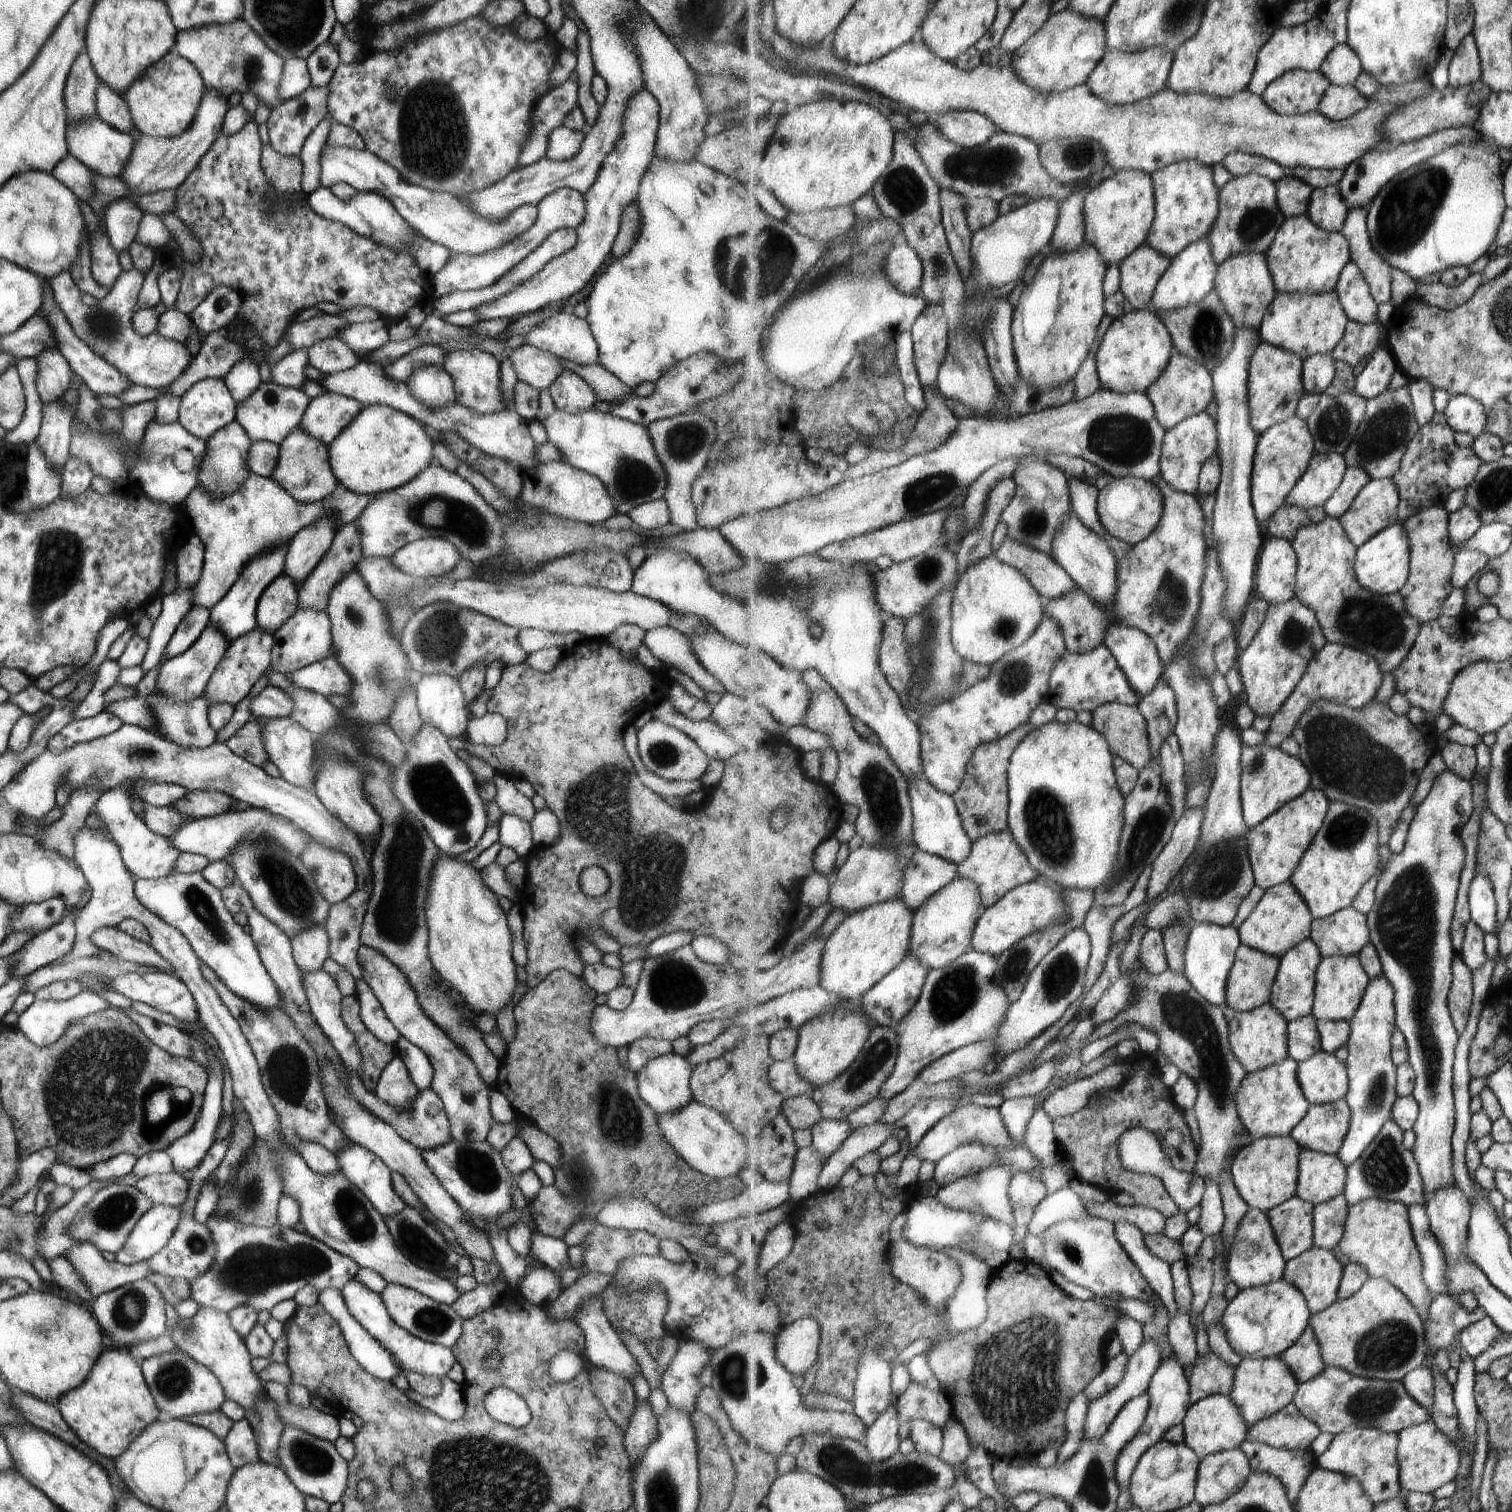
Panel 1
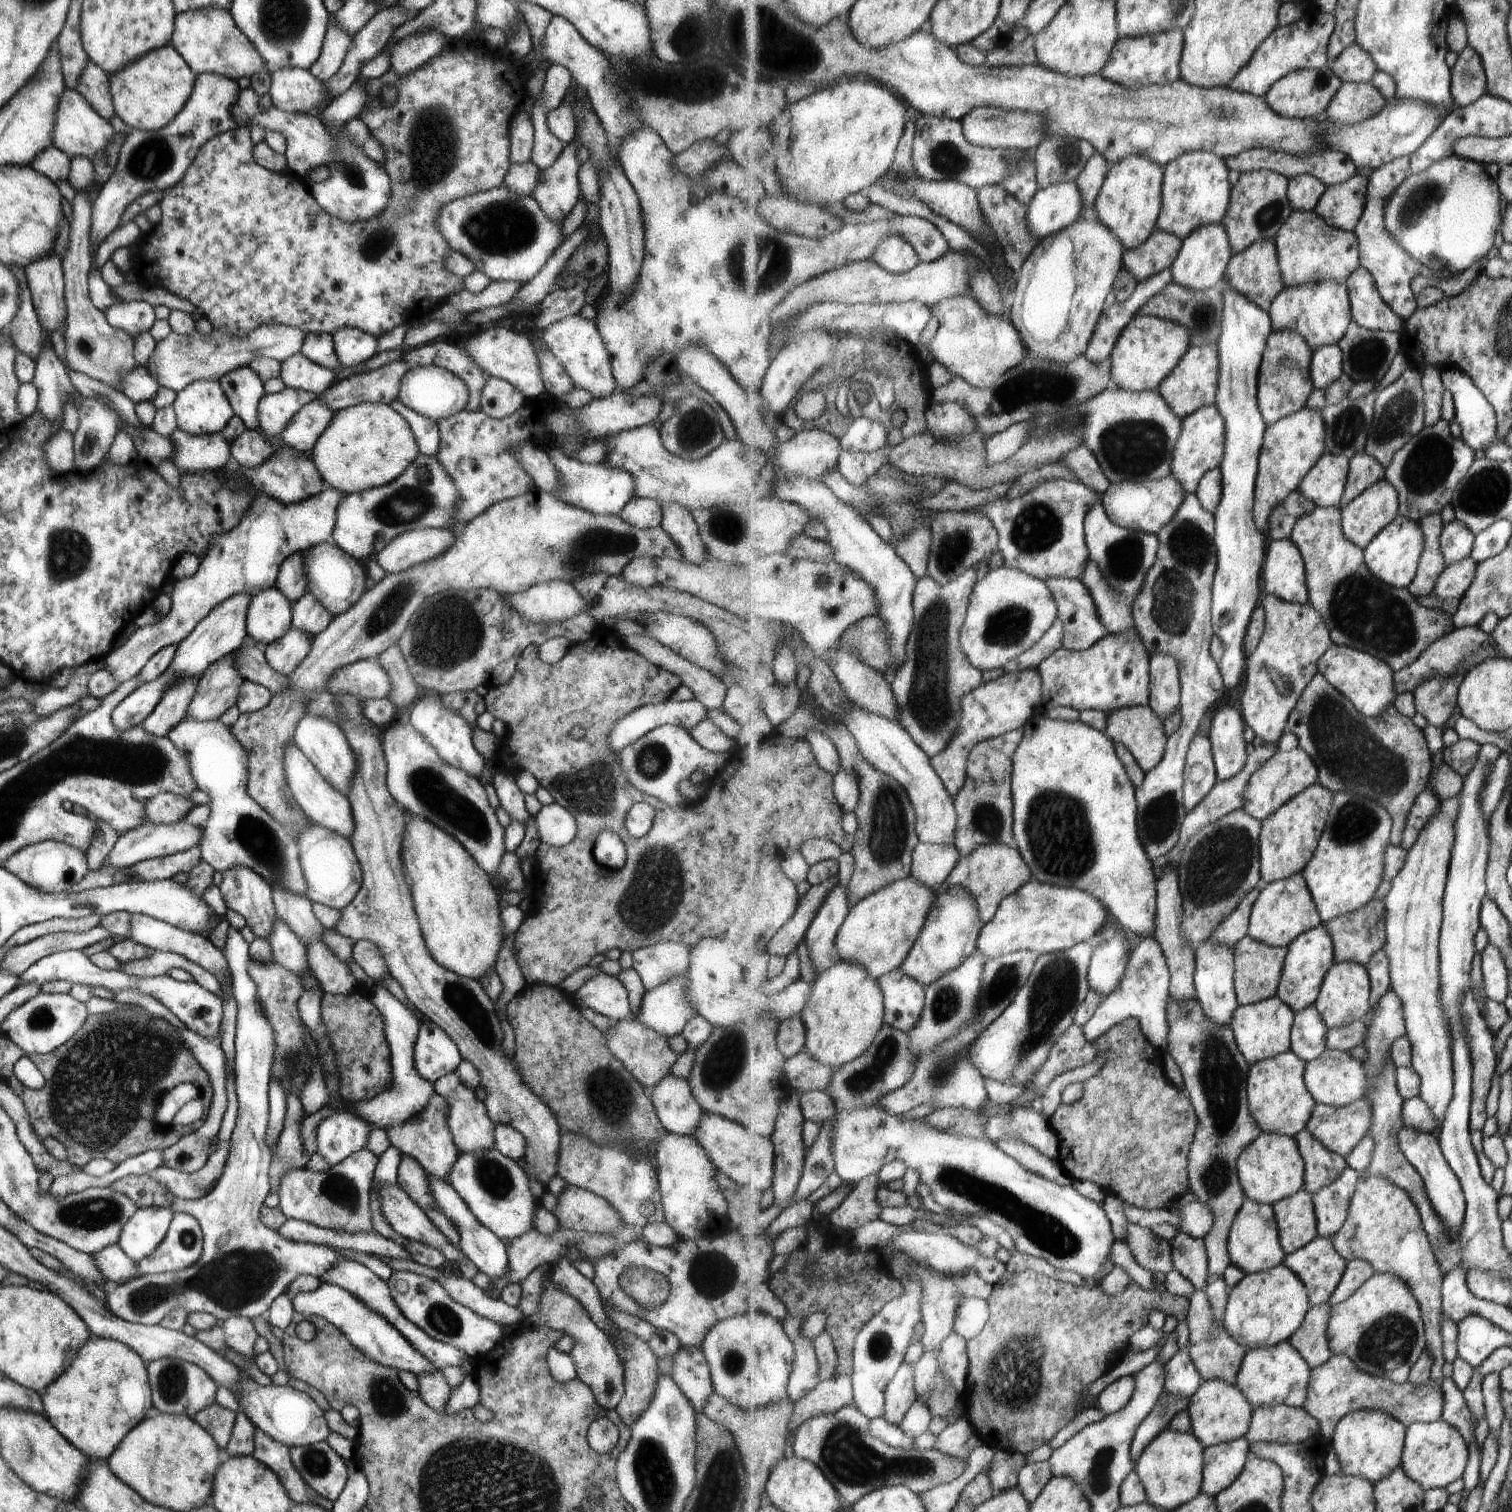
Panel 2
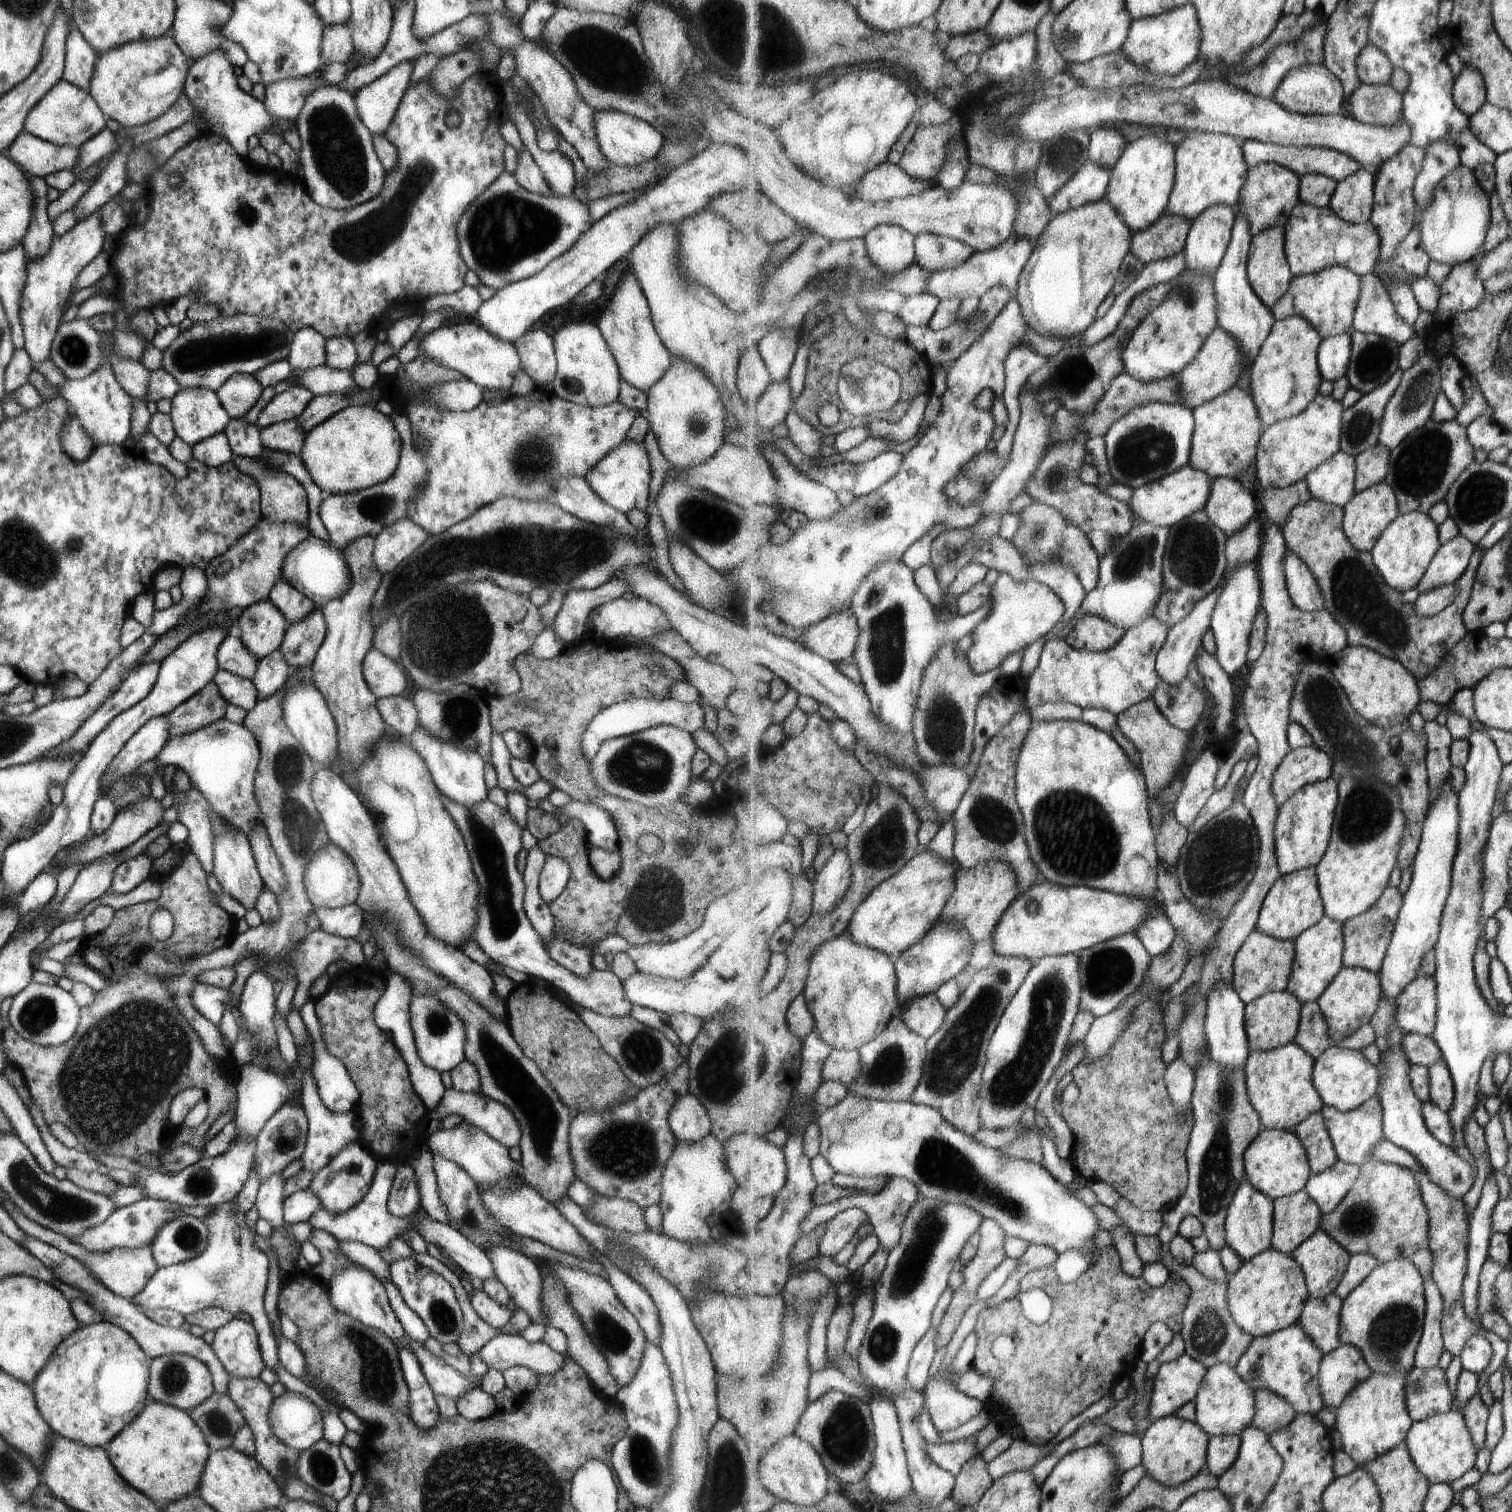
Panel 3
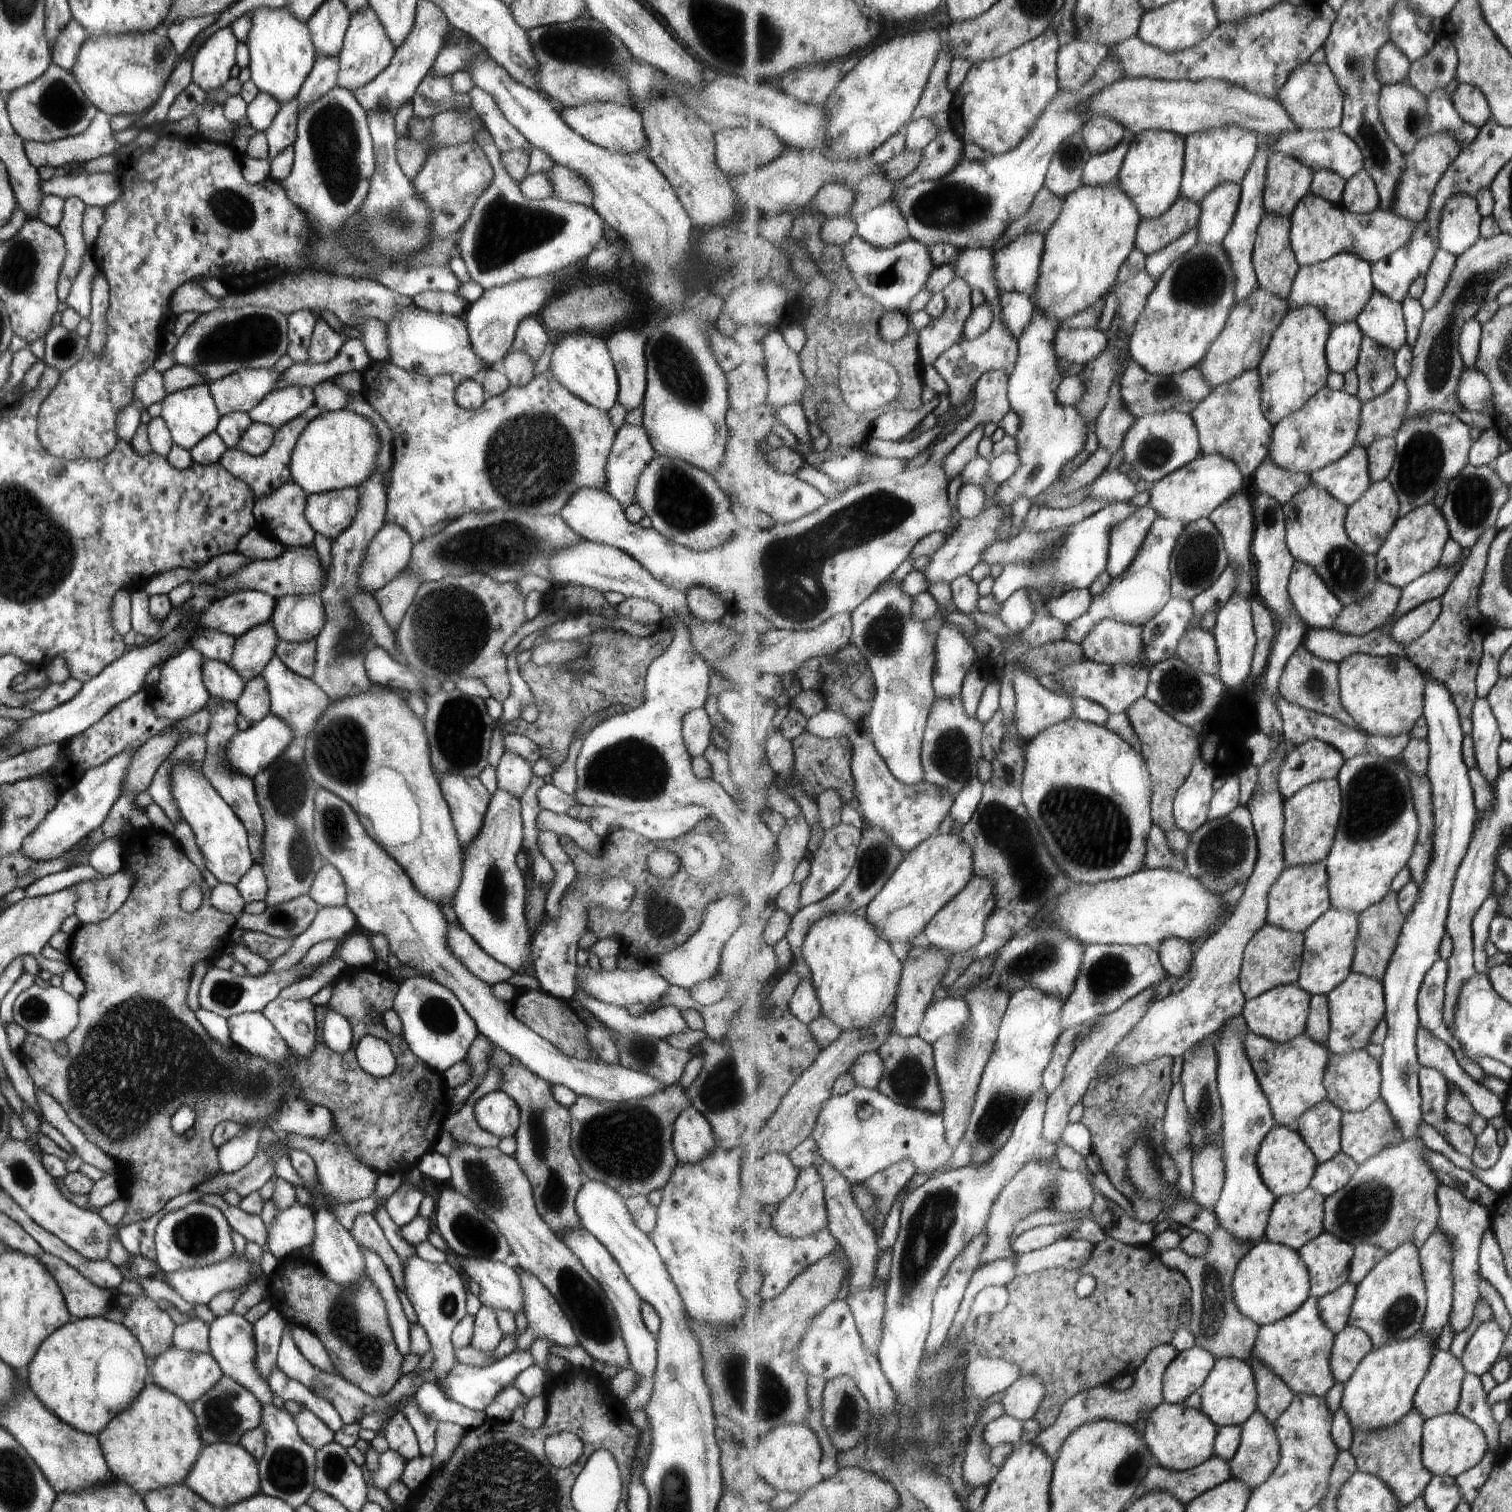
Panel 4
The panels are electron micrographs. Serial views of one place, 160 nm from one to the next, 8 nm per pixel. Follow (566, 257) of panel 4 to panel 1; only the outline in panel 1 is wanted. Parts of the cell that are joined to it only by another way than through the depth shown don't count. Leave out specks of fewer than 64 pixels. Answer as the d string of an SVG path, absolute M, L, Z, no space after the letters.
M326 144L320 149L318 160L320 166L320 184L330 188L335 183L345 183L356 191L371 191L386 198L397 214L420 235L431 242L440 244L453 252L475 255L504 245L504 242L521 235L536 219L537 209L534 204L518 206L504 220L498 223L487 221L476 215L459 197L449 193L430 191L412 185L401 178L395 167L389 166L367 149L348 149L347 147L328 148Z

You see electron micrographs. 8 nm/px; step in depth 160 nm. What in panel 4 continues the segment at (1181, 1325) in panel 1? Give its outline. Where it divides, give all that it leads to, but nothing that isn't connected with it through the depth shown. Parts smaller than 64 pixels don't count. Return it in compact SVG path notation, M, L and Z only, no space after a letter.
M1197 1345L1183 1351L1165 1371L1162 1388L1165 1403L1183 1404L1192 1394L1201 1392L1216 1360L1208 1350Z

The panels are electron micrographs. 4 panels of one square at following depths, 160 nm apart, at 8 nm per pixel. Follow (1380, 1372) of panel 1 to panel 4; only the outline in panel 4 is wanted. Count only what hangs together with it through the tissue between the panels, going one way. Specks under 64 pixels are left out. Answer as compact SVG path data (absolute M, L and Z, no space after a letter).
M1407 1243L1390 1252L1357 1287L1350 1324L1367 1331L1374 1350L1415 1337L1422 1330L1428 1308L1428 1290L1420 1250Z

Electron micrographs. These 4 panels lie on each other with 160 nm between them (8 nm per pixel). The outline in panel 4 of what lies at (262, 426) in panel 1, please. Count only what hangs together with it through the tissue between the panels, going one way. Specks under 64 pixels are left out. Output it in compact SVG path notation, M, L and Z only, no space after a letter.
M290 386L269 391L247 414L253 423L278 429L313 404L312 387Z

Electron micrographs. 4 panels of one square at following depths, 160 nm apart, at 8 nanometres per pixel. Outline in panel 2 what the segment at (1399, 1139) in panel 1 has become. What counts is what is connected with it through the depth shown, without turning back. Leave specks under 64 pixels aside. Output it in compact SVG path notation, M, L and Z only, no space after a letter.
M1391 1052L1390 1056L1386 1057L1386 1061L1388 1065L1379 1075L1371 1098L1372 1106L1374 1107L1374 1117L1370 1132L1372 1133L1372 1139L1375 1143L1375 1150L1373 1151L1371 1164L1365 1172L1373 1177L1388 1178L1389 1181L1393 1182L1393 1184L1399 1188L1405 1189L1405 1192L1407 1192L1415 1203L1415 1206L1420 1210L1426 1233L1430 1236L1431 1242L1433 1242L1433 1248L1437 1247L1438 1249L1442 1249L1442 1246L1452 1241L1453 1237L1448 1235L1444 1230L1442 1221L1433 1210L1424 1180L1420 1177L1417 1170L1415 1170L1415 1167L1409 1162L1409 1159L1402 1153L1401 1147L1399 1146L1398 1134L1405 1126L1402 1115L1404 1098L1401 1096L1397 1086L1396 1072L1398 1068L1391 1058Z

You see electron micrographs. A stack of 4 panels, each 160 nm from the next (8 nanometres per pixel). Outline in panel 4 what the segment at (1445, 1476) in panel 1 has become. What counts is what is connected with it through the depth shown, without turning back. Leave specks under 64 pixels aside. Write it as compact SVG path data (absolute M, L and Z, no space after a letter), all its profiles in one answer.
M1449 1413L1427 1419L1422 1436L1422 1457L1428 1469L1437 1476L1457 1478L1477 1466L1488 1451L1488 1437L1484 1430L1465 1415Z

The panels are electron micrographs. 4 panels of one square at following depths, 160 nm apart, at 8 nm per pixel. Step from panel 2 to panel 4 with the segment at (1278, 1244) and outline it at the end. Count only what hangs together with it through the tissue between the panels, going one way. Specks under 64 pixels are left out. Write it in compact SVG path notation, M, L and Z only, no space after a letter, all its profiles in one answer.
M1241 1014L1225 1022L1218 1036L1218 1087L1224 1106L1222 1137L1226 1181L1224 1192L1213 1211L1225 1230L1253 1248L1265 1240L1269 1217L1277 1200L1276 1194L1265 1184L1257 1164L1259 1149L1269 1131L1277 1124L1269 1099L1261 1088L1256 1070L1245 1050L1249 1032L1248 1023Z

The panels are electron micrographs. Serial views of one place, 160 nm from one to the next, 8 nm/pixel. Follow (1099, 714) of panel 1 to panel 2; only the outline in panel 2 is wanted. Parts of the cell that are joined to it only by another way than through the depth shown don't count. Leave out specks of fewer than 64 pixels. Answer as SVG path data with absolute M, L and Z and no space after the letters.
M1149 705L1123 707L1119 710L1111 711L1108 714L1106 734L1114 743L1125 745L1133 753L1146 774L1163 760L1169 738L1164 729L1164 722Z

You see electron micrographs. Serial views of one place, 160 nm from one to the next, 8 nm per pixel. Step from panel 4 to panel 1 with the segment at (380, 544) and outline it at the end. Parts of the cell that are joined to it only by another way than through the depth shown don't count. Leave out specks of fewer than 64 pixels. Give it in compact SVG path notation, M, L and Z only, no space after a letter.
M427 537L407 543L388 559L412 577L443 577L455 568L460 554L445 539Z

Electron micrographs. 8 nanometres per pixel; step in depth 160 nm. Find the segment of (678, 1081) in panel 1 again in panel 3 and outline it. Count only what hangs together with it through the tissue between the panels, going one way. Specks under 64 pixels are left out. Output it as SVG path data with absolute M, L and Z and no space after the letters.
M690 1092L679 1095L671 1103L667 1118L676 1142L697 1142L711 1130L705 1107Z

